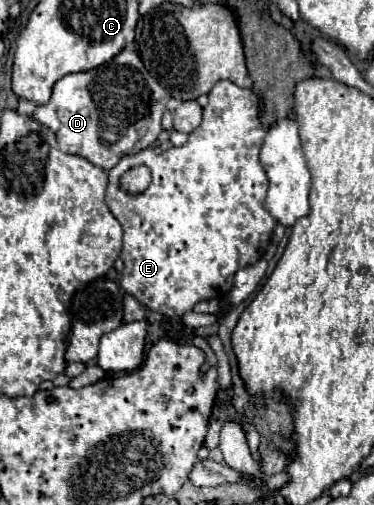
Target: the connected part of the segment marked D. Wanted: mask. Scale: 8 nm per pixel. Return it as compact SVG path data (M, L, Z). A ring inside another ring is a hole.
M124 48L116 58L94 70L60 78L54 84L50 102L38 106L34 118L56 134L60 150L110 170L124 154L130 156L154 146L162 132L160 120L166 102L166 90L150 76L140 56L134 50Z

